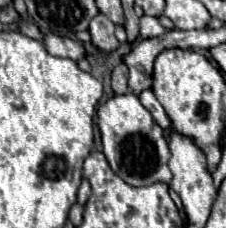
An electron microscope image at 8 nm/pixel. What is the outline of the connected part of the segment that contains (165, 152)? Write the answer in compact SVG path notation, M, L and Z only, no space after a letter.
M134 93L114 95L106 103L102 103L98 107L98 129L102 133L104 155L110 167L126 183L134 187L152 185L156 181L170 183L172 175L168 169L168 159L170 159L168 141L164 139L162 129L156 125L148 109L140 103L140 99Z

